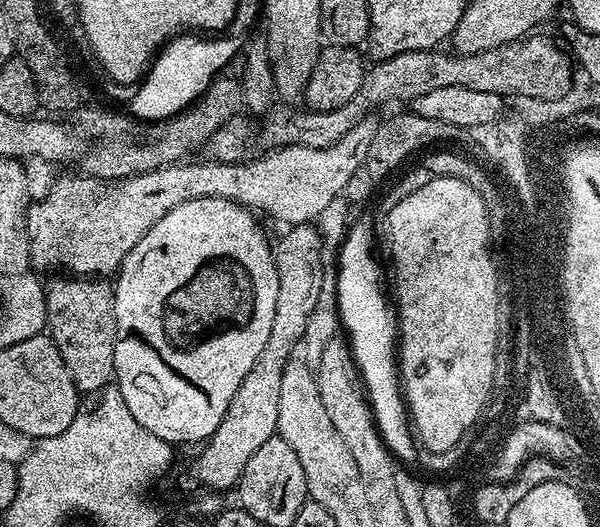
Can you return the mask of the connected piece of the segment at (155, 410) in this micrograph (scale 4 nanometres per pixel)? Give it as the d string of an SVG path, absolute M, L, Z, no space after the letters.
M205 197L185 201L185 205L177 205L177 209L169 209L137 245L123 259L123 264L113 279L115 289L115 362L114 382L125 399L125 405L150 433L164 439L167 443L202 444L211 438L211 434L221 425L221 417L225 417L225 409L229 409L229 401L233 401L233 393L241 389L241 381L245 381L245 373L257 365L257 357L261 357L261 349L265 349L265 341L269 341L269 329L273 329L273 317L277 309L277 269L272 244L267 244L267 235L259 228L248 208L242 203L234 203L228 199Z

